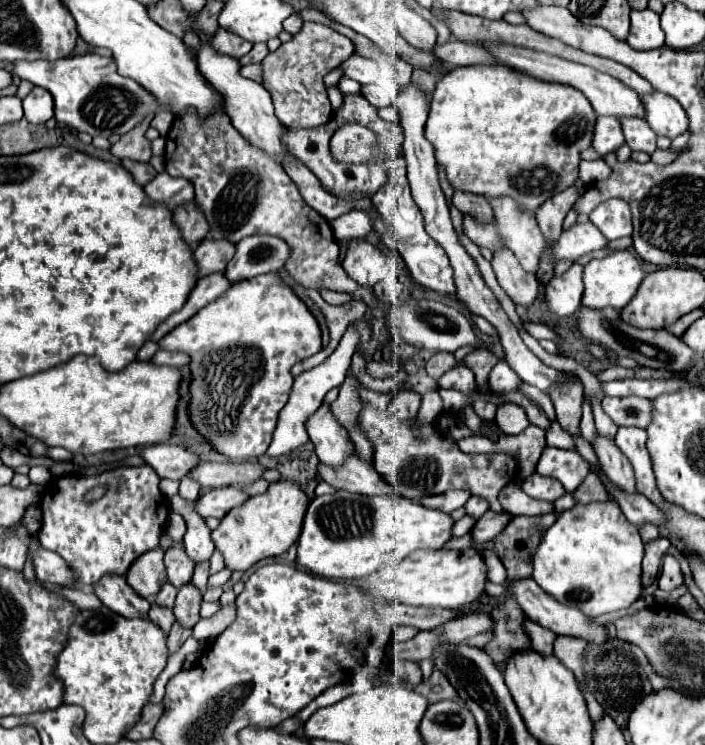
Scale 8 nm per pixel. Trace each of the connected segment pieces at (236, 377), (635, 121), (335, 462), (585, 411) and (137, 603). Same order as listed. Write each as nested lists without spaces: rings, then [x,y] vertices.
[[[266,273],[232,285],[192,319],[172,329],[162,341],[158,341],[158,345],[164,351],[182,351],[190,355],[190,423],[214,451],[222,453],[232,463],[242,463],[266,453],[276,429],[278,413],[286,405],[292,389],[294,379],[290,367],[300,359],[318,353],[322,349],[322,339],[320,327],[308,307],[280,281],[276,273]]]
[[[620,117],[622,131],[626,137],[626,145],[630,145],[632,151],[646,151],[652,153],[656,149],[656,133],[650,131],[648,123],[640,117]]]
[[[326,403],[310,417],[308,435],[322,465],[342,467],[354,453],[354,443],[350,441],[348,431],[332,417],[330,405]]]
[[[586,401],[582,403],[582,418],[580,421],[580,429],[582,436],[588,441],[592,442],[596,437],[597,431],[595,428],[592,408]]]
[[[110,575],[110,579],[102,579],[102,583],[98,583],[94,593],[108,609],[116,611],[118,615],[126,619],[132,619],[132,617],[146,619],[148,617],[150,603],[144,597],[140,597],[126,583],[126,579],[114,579],[114,575]]]

